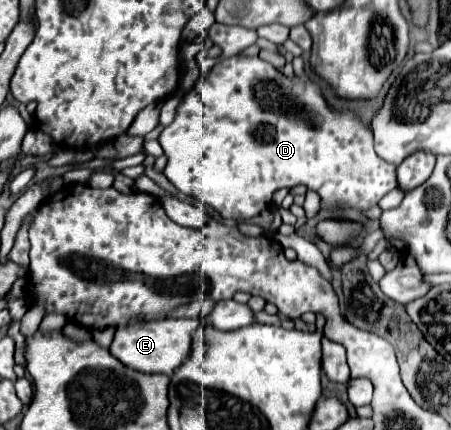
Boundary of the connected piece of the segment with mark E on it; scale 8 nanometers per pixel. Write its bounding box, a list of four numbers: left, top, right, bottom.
[110,319,208,375]

